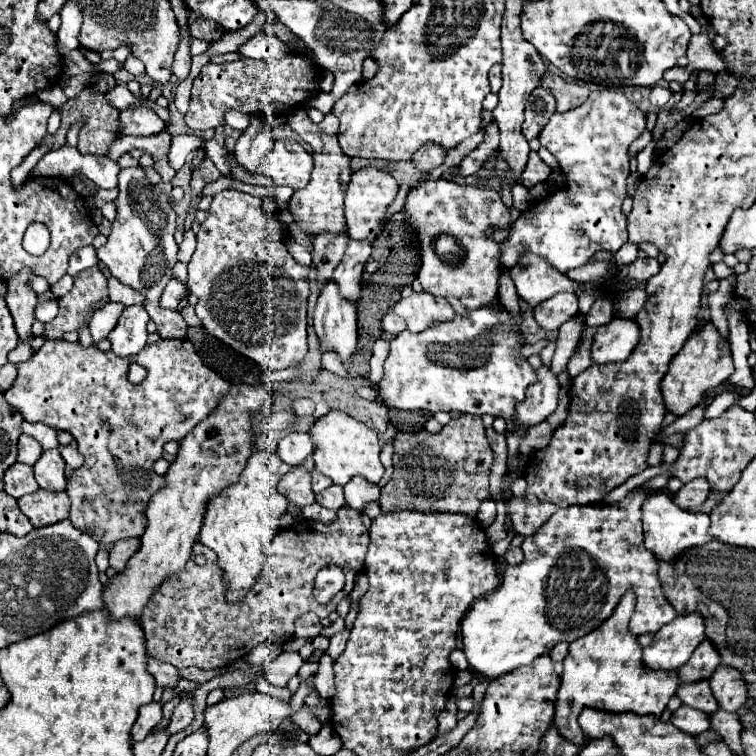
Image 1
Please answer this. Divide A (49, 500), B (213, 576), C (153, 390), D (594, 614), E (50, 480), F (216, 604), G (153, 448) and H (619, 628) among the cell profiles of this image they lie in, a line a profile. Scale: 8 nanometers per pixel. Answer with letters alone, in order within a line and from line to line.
A
B F
C G
D
E
H

